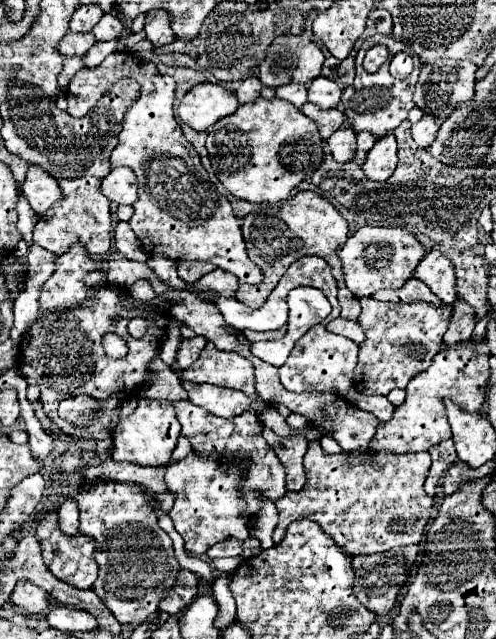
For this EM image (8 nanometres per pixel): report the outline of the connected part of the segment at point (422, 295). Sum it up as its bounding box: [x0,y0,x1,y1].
[374,279,442,305]

